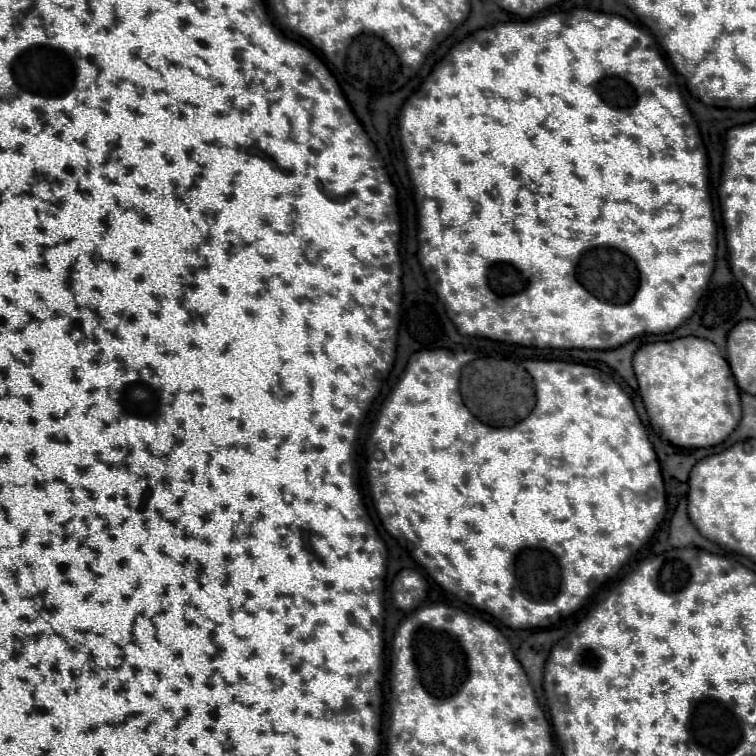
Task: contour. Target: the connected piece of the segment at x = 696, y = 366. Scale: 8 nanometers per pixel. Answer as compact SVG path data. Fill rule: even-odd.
M685 336L671 342L651 342L641 346L633 356L633 370L639 384L639 394L649 414L651 428L663 440L681 448L709 448L721 444L741 420L739 388L727 360L711 340Z

